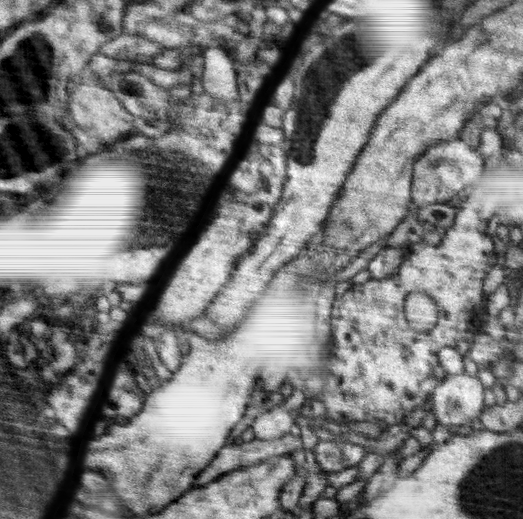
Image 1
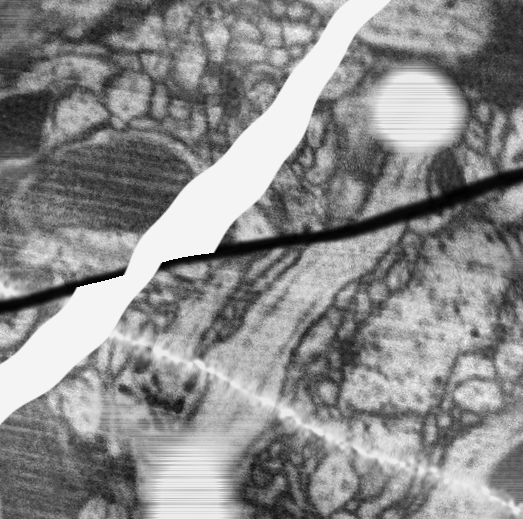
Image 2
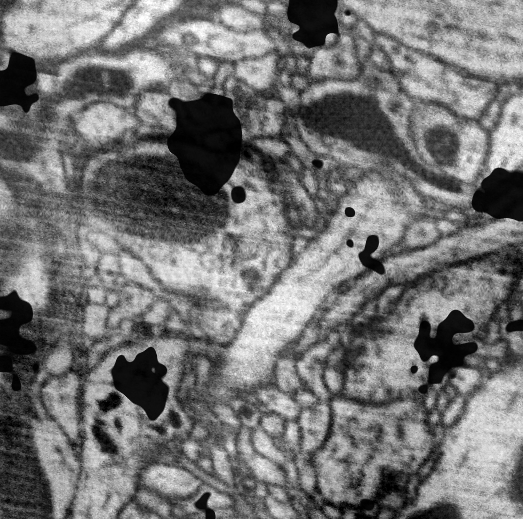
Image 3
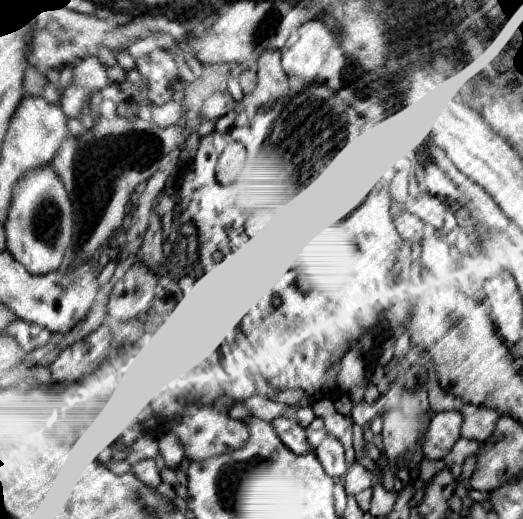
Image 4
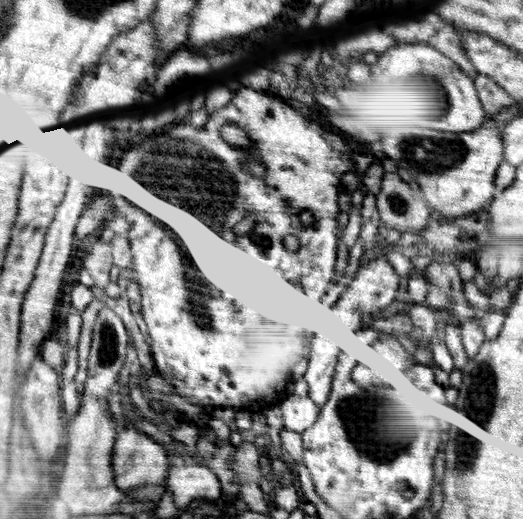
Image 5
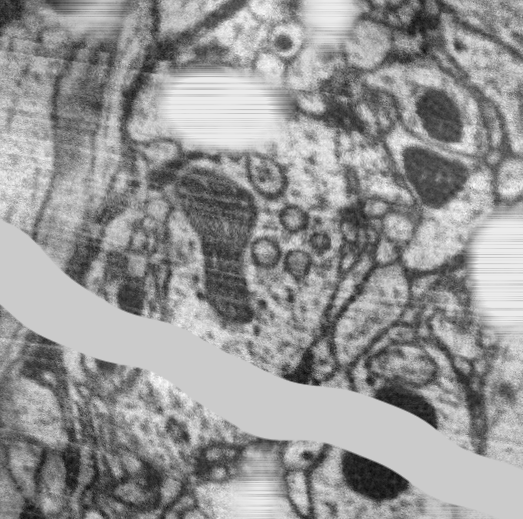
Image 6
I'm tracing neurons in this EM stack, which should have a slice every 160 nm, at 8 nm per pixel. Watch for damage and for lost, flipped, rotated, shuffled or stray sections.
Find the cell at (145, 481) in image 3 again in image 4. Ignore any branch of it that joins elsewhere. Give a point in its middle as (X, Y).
(443, 431)

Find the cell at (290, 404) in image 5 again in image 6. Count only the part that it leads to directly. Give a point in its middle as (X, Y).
(306, 448)

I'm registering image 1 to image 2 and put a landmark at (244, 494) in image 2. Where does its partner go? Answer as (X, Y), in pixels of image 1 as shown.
(216, 482)

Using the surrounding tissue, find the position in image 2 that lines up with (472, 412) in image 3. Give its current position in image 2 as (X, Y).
(479, 415)

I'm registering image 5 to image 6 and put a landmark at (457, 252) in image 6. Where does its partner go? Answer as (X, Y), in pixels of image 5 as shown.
(450, 240)

